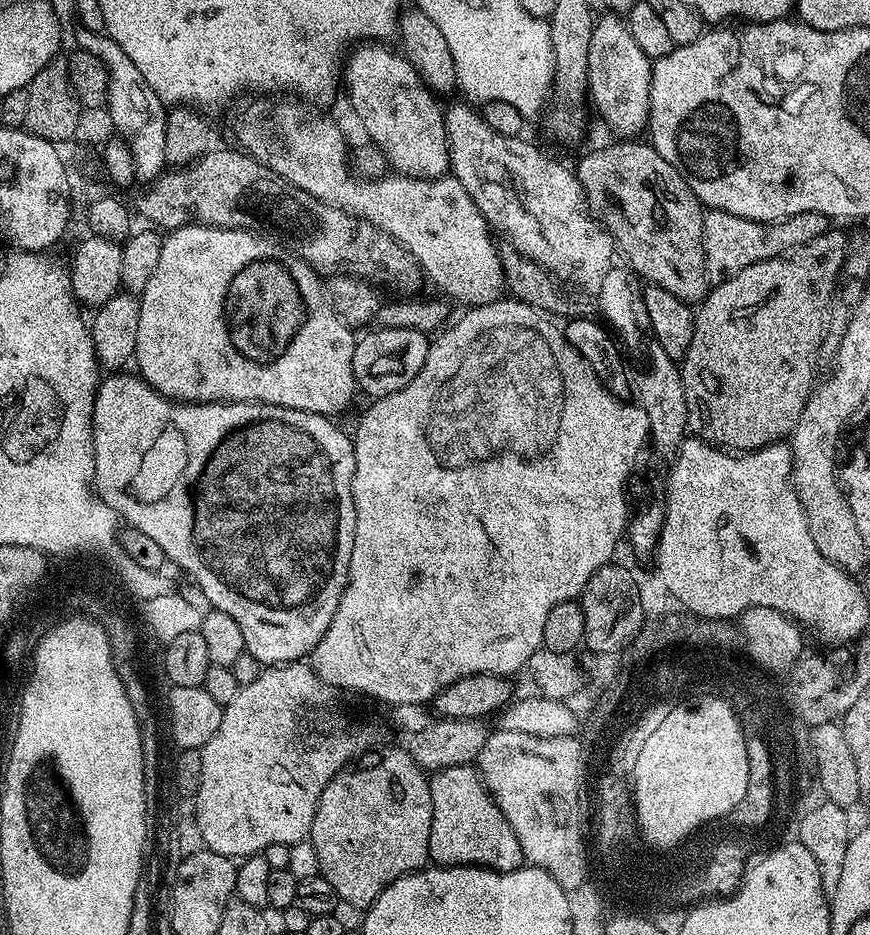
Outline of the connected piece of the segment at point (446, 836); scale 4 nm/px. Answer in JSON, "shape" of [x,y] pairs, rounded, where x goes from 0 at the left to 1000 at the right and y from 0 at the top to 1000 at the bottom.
{"shape":[[[533,817],[498,826],[492,840],[497,859],[492,918],[498,925],[563,928],[568,933],[590,933],[603,927],[595,892],[582,879],[546,820]]]}

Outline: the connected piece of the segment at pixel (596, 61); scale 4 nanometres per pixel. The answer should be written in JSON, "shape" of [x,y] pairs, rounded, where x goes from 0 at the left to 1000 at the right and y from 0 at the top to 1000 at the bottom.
{"shape":[[[694,15],[678,36],[676,97],[691,126],[708,148],[731,148],[744,138],[751,65],[729,46],[721,25],[711,16]]]}

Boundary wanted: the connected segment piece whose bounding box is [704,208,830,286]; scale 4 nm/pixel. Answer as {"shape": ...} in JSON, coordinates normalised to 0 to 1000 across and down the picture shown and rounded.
{"shape":[[[824,222],[810,226],[809,275],[815,305],[834,302],[844,293],[857,289],[857,284],[867,284],[891,274],[902,274],[905,270],[910,270],[917,263],[940,255],[946,248],[953,247],[953,244],[953,232],[939,227],[917,229],[907,235],[882,241],[862,233],[848,233],[848,229],[839,229]]]}

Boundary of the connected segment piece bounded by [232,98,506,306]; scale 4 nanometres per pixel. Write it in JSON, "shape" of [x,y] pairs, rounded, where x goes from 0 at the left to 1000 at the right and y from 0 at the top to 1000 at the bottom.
{"shape":[[[313,105],[299,106],[303,107],[287,108],[267,128],[267,141],[279,161],[315,182],[315,186],[329,190],[329,195],[352,203],[352,207],[361,207],[361,212],[385,218],[387,222],[394,222],[415,235],[423,235],[448,250],[448,255],[453,255],[477,276],[484,292],[491,298],[493,295],[511,312],[509,316],[516,322],[530,321],[533,327],[546,327],[562,325],[580,316],[575,266],[571,258],[566,258],[567,245],[549,220],[545,220],[540,207],[536,207],[536,199],[531,199],[524,188],[511,186],[502,193],[482,193],[475,188],[446,186],[440,191],[420,193],[402,179],[395,141],[379,125],[363,124],[364,117],[345,105],[317,108],[313,108]]]}

